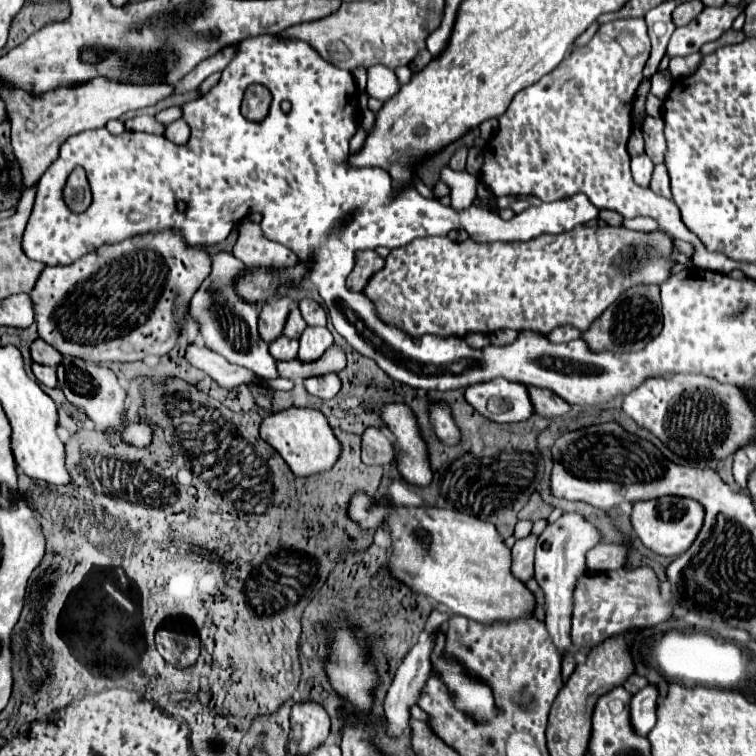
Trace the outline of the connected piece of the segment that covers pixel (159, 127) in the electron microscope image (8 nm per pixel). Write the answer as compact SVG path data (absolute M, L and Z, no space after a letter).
M141 115L141 117L129 119L125 123L125 127L129 131L143 131L143 133L155 133L155 135L163 135L165 133L165 125L159 123L153 115Z

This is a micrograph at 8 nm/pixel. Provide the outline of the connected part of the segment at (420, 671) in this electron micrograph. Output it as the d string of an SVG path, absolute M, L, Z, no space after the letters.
M427 635L427 637L421 637L419 643L405 655L403 663L399 665L397 673L395 673L395 679L387 691L387 697L385 697L385 703L383 703L383 709L385 709L385 729L387 729L387 735L393 737L393 739L399 739L405 729L407 729L407 721L409 721L409 705L415 705L417 699L419 699L419 693L423 689L423 683L427 681L429 677L429 671L431 671L431 649L435 645L435 635Z

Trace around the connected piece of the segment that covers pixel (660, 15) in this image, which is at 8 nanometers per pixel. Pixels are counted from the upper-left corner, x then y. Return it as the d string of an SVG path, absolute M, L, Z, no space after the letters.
M675 1L661 3L661 5L657 5L655 9L651 9L645 15L645 23L647 23L647 31L649 31L649 39L651 40L649 61L647 61L645 69L643 69L645 79L651 79L657 73L659 63L661 63L663 55L665 55L669 37L675 31L675 25L671 25L673 23L671 13L673 13L675 7L677 7Z

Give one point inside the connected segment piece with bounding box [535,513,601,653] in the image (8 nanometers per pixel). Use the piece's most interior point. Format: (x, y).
(560, 553)

